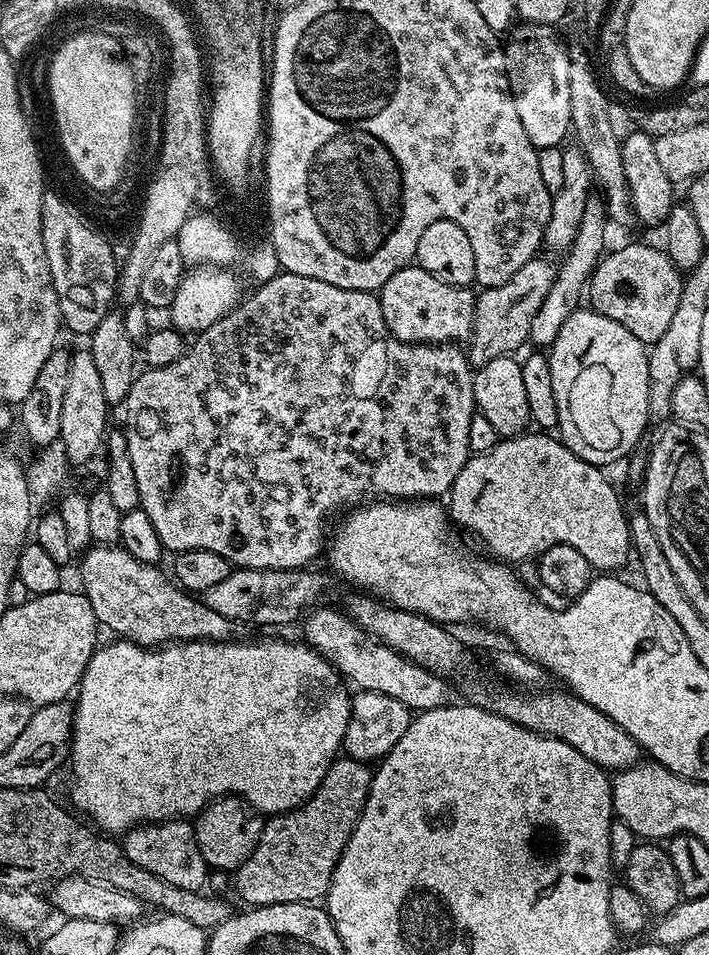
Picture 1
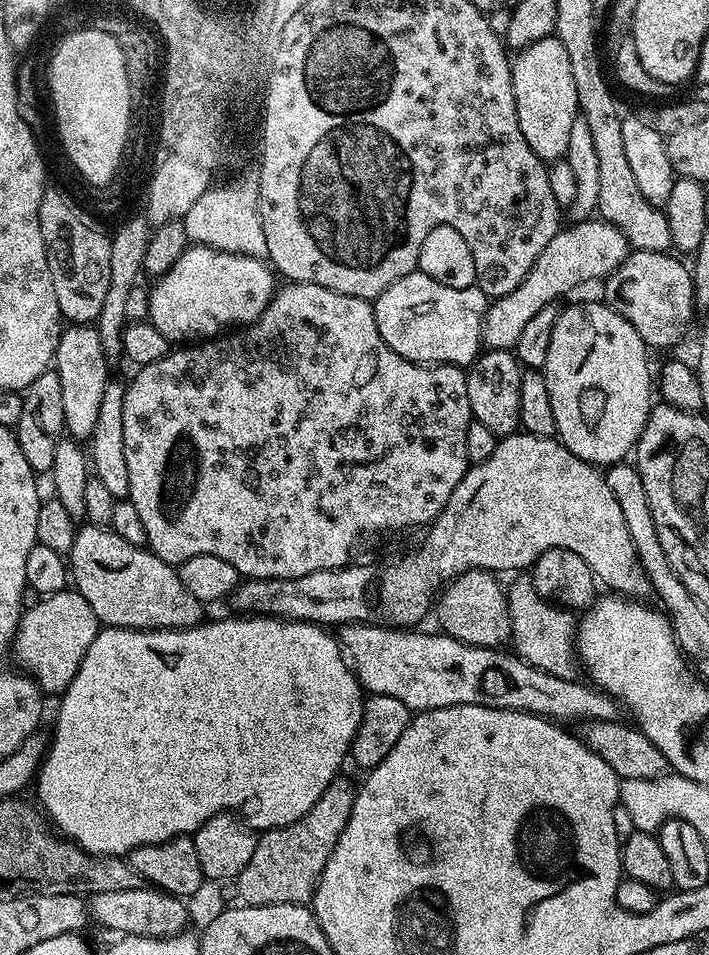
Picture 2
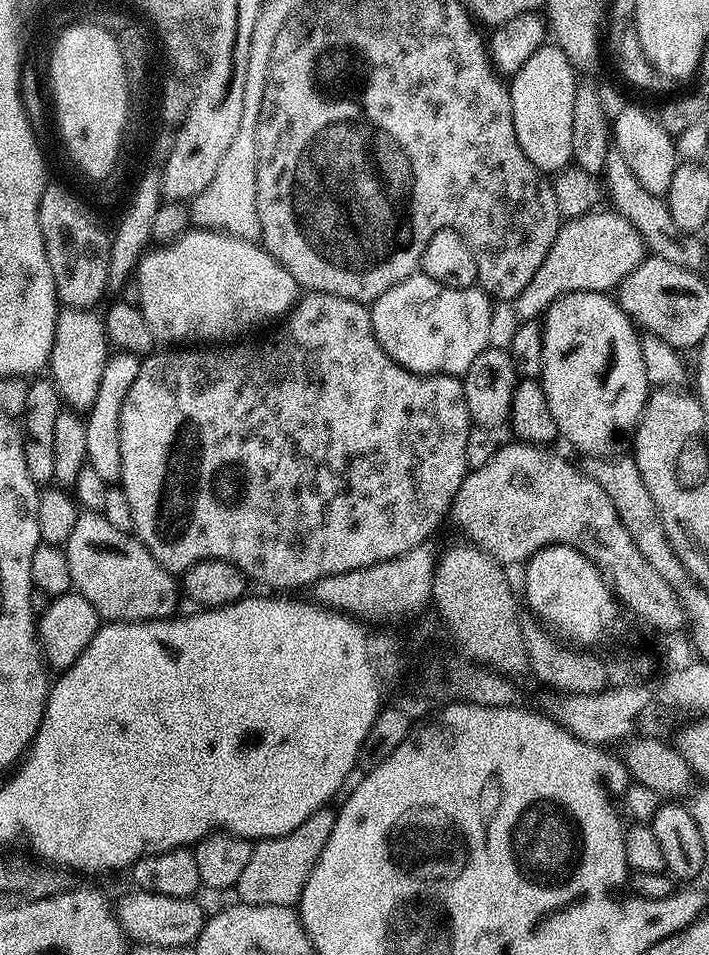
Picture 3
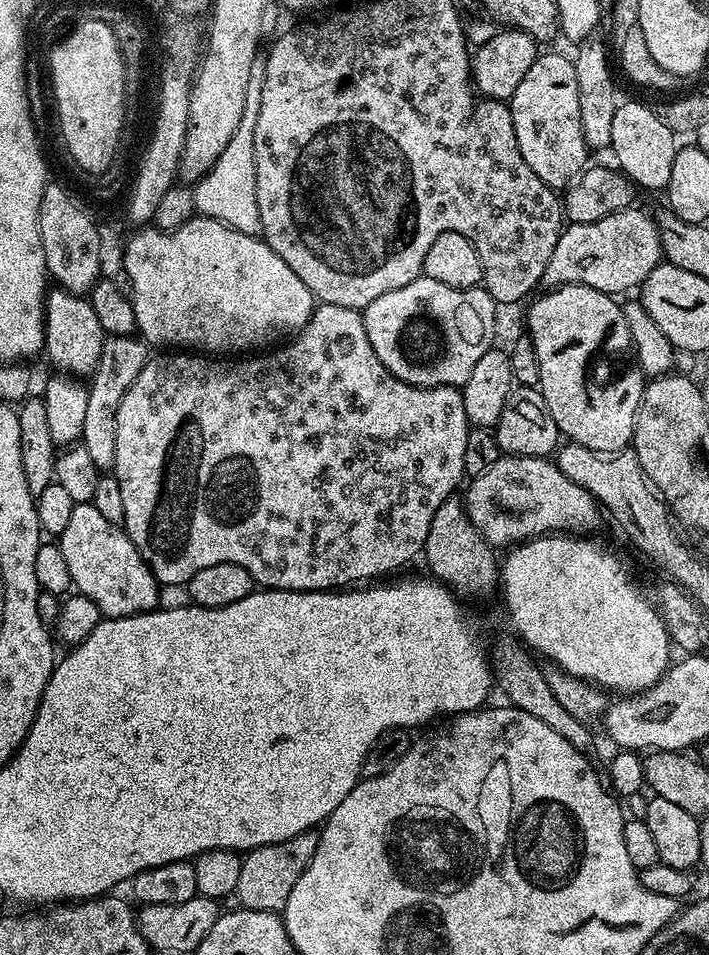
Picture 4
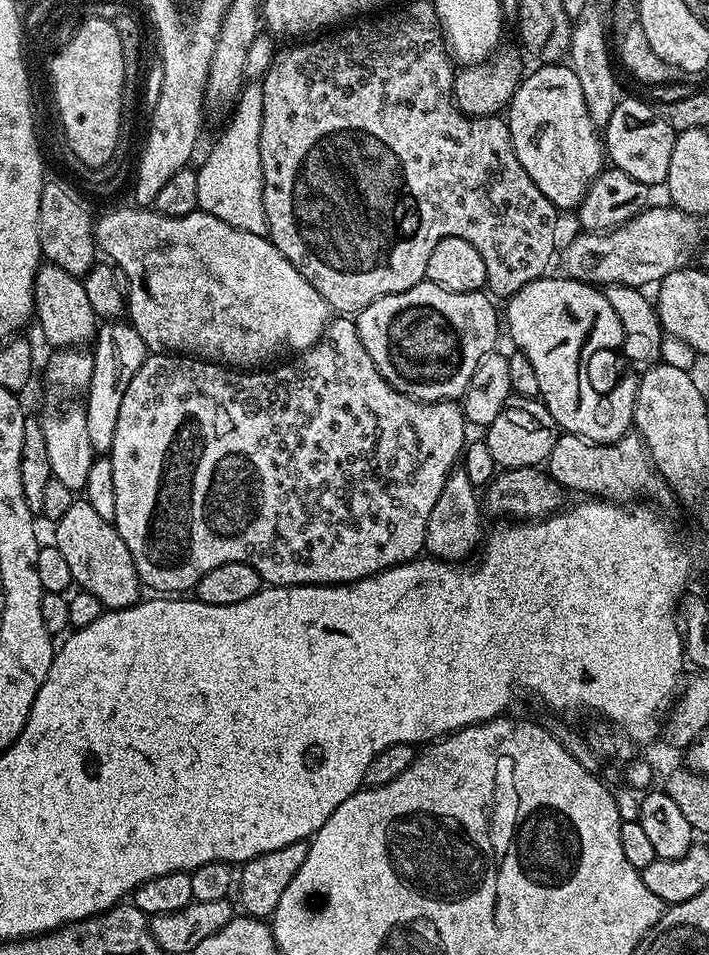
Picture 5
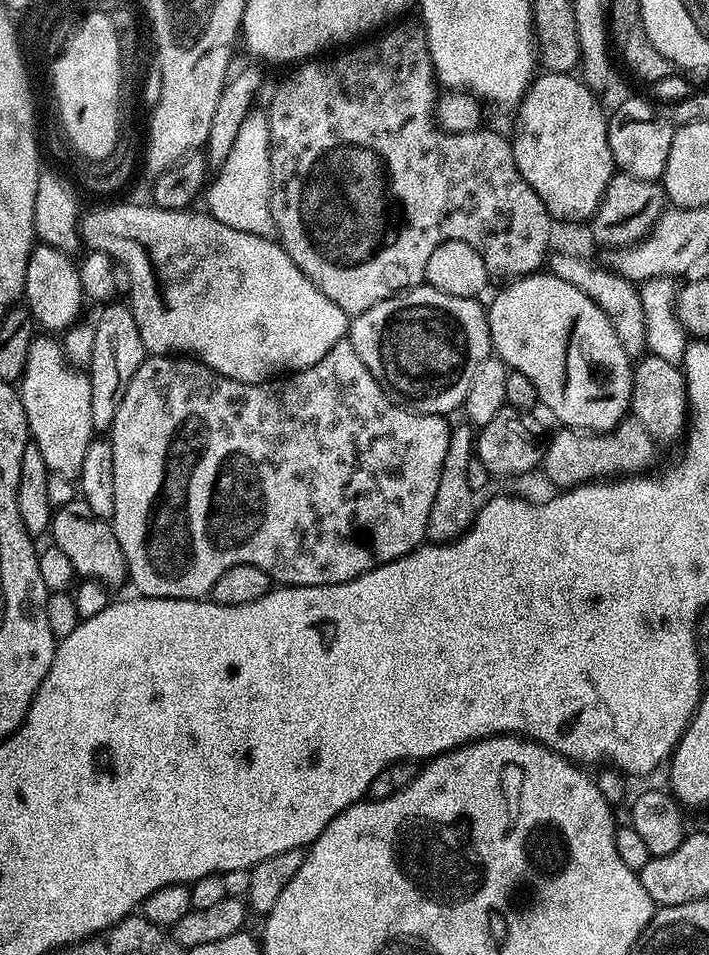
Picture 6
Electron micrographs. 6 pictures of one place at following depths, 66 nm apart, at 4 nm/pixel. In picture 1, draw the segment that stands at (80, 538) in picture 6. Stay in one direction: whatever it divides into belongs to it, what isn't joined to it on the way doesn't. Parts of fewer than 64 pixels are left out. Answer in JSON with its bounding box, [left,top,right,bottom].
[79,544,233,648]

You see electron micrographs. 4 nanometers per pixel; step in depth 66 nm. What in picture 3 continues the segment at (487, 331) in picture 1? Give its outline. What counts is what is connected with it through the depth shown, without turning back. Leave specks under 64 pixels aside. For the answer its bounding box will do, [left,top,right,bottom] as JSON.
[514,211,646,321]

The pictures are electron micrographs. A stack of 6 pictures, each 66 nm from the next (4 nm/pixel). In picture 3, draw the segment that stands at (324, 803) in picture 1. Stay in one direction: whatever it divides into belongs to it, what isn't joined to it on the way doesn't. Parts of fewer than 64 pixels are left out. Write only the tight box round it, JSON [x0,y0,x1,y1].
[234,806,336,906]

